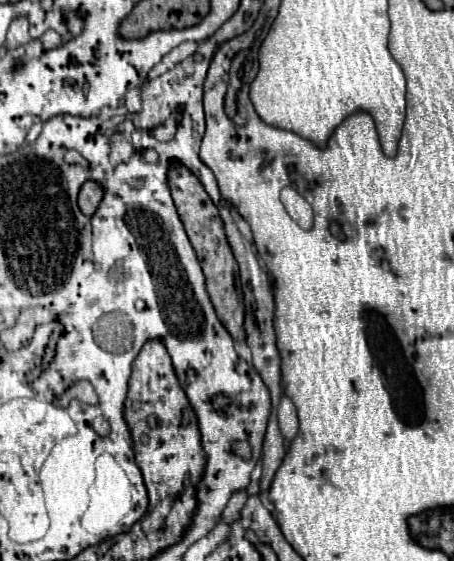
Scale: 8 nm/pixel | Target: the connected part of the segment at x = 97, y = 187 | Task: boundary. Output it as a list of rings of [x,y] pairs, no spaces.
[[[85,181],[81,191],[79,191],[79,207],[81,207],[81,211],[87,217],[91,217],[97,211],[99,203],[103,201],[103,195],[105,195],[105,189],[101,187],[101,183]]]

